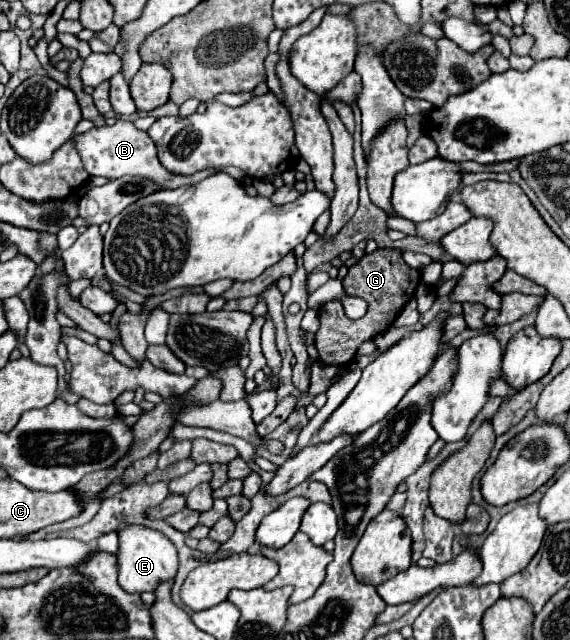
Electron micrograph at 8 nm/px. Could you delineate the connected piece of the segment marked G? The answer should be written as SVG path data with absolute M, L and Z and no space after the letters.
M383 248L375 250L373 254L365 254L359 264L349 268L347 276L343 278L343 288L349 296L359 296L369 304L369 310L363 318L359 320L349 320L343 312L343 304L339 300L331 300L321 306L319 318L321 318L321 328L315 336L315 346L319 350L319 360L327 366L347 366L355 354L357 348L365 342L375 338L377 334L385 332L401 308L415 296L415 290L421 282L421 272L409 268L403 262L403 256L397 248Z

